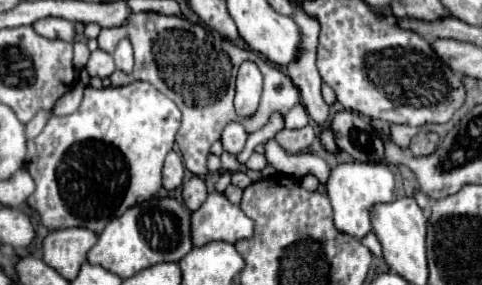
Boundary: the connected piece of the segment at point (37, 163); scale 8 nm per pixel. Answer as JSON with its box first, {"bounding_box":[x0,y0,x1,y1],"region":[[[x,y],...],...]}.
{"bounding_box":[25,81,179,235],"region":[[[135,81],[125,87],[103,89],[85,87],[83,103],[75,113],[51,117],[45,129],[27,141],[27,157],[31,159],[25,167],[37,185],[27,203],[37,209],[43,225],[49,229],[85,227],[99,235],[111,219],[121,217],[129,207],[151,199],[161,189],[163,159],[173,149],[179,125],[179,107],[149,83]]]}

